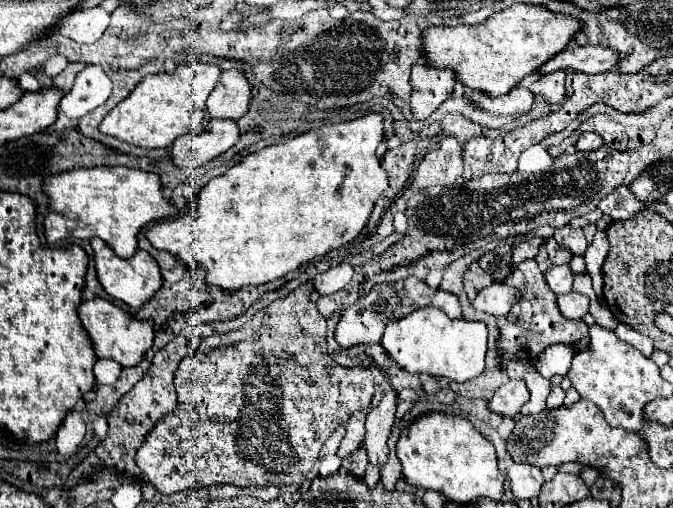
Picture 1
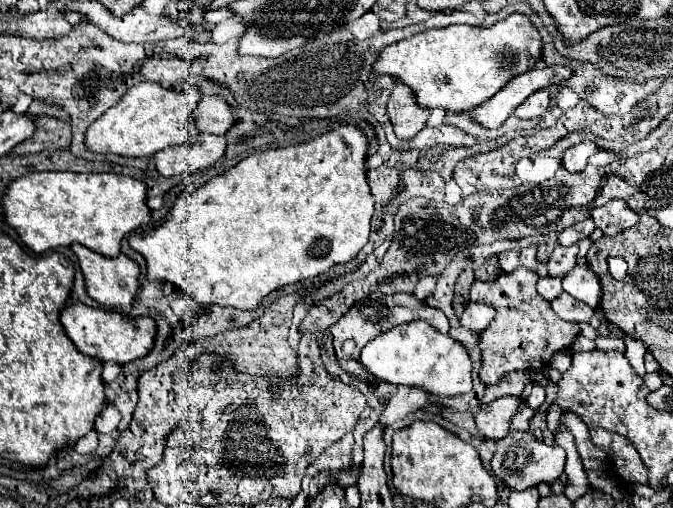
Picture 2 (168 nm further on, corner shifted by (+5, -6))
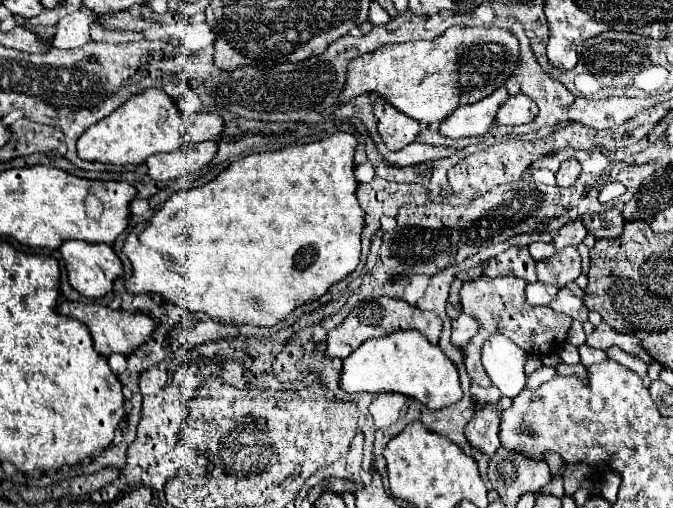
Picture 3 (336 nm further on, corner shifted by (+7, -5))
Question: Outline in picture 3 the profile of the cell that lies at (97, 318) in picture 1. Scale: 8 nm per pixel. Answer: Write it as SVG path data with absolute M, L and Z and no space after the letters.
M63 302L57 306L57 312L69 318L77 318L81 320L91 336L93 336L93 344L95 350L103 356L109 356L113 352L125 354L129 356L135 348L139 348L143 342L147 342L147 338L153 334L153 330L157 328L157 322L141 312L125 312L125 310L111 310L109 306L101 306L101 304L85 304L85 302Z

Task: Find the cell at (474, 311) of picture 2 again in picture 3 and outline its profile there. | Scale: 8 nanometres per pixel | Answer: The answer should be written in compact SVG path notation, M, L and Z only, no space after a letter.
M461 314L457 320L453 320L453 334L451 334L451 342L457 346L457 348L463 348L477 332L477 320L469 318L467 314Z

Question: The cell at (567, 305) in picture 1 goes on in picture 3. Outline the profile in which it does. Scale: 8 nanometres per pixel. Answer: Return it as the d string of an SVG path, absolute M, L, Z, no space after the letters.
M561 288L555 296L555 300L549 304L555 312L563 312L567 316L571 316L573 320L579 320L579 322L585 322L587 320L587 308L583 306L581 298L577 298L571 290L567 288Z

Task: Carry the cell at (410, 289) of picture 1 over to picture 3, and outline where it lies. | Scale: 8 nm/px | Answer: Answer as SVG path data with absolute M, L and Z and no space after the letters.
M373 298L373 300L363 300L359 302L351 314L343 320L343 324L339 324L337 328L333 328L327 334L327 356L329 358L347 358L359 344L363 344L369 338L379 338L379 336L389 336L393 332L399 330L419 330L421 334L425 334L425 338L429 338L429 342L437 344L439 336L441 336L441 320L433 314L433 312L423 312L411 304L407 304L405 300L397 300L397 298Z

